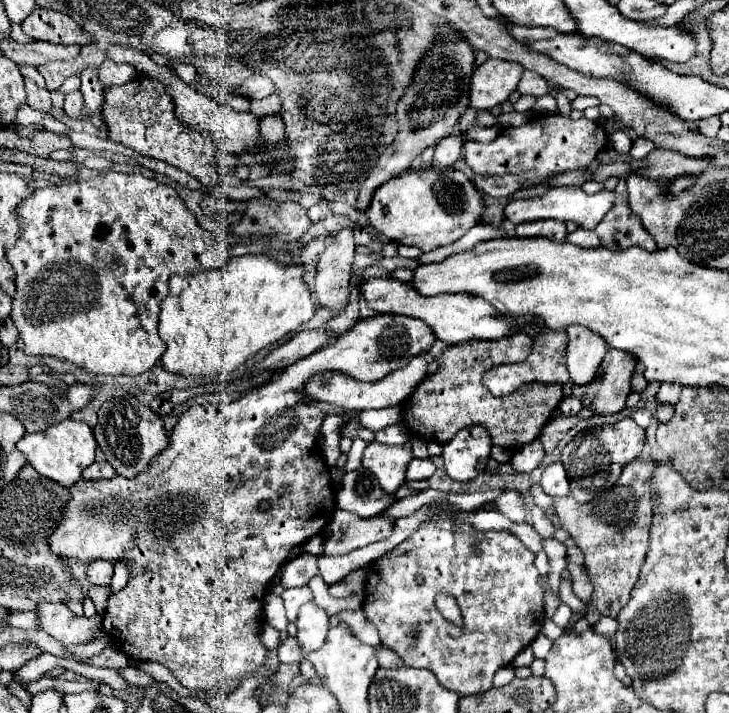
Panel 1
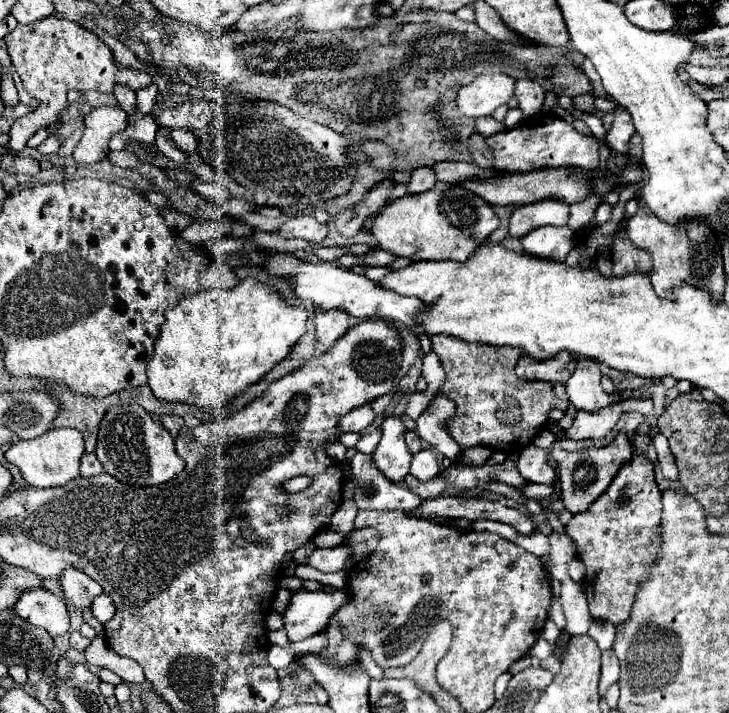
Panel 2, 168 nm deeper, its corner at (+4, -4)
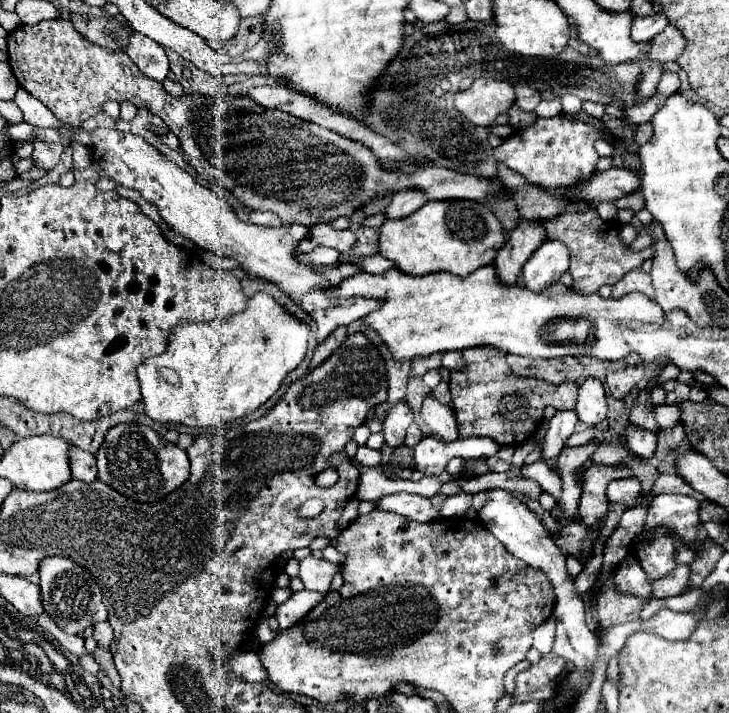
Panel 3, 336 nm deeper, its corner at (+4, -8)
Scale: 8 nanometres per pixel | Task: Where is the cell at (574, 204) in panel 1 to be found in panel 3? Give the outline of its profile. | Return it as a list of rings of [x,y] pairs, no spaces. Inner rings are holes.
[[[523,220],[515,232],[507,238],[507,244],[499,250],[495,260],[497,276],[503,284],[515,284],[523,264],[531,258],[531,254],[545,242],[543,226],[539,222]]]

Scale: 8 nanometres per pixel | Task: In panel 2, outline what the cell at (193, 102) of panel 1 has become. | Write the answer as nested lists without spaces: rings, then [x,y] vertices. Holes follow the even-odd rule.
[[[175,128],[171,132],[171,138],[175,140],[177,148],[187,152],[187,154],[195,154],[199,150],[199,138],[197,138],[197,134],[191,128],[179,128],[179,130]]]

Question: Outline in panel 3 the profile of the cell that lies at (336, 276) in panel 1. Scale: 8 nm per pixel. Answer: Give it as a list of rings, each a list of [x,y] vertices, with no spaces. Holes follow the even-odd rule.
[[[343,326],[343,328],[337,328],[323,344],[319,344],[317,348],[315,348],[315,354],[313,354],[313,360],[311,360],[311,364],[309,364],[309,370],[313,370],[313,368],[317,368],[319,364],[323,364],[341,344],[343,344],[343,340],[347,338],[347,328]]]

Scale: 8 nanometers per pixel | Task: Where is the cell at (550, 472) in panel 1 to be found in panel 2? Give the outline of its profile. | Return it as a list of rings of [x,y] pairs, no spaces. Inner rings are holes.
[[[533,444],[523,448],[519,454],[519,472],[527,482],[533,484],[553,484],[557,480],[557,472],[547,464],[547,450],[539,450]]]

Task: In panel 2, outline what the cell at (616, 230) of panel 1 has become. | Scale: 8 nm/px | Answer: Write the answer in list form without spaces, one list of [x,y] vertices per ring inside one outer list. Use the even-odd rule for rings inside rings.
[[[623,224],[613,232],[611,262],[613,262],[613,274],[615,276],[625,276],[627,272],[633,272],[633,270],[651,272],[651,268],[653,268],[651,254],[647,250],[643,250],[643,248],[637,248],[627,238]]]

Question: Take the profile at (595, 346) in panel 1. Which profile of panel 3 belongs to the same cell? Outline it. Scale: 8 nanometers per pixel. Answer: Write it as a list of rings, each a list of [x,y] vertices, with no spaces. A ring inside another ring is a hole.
[[[589,378],[579,386],[579,398],[577,398],[577,416],[581,422],[585,422],[589,428],[597,426],[607,418],[607,402],[605,402],[605,388],[599,380]]]

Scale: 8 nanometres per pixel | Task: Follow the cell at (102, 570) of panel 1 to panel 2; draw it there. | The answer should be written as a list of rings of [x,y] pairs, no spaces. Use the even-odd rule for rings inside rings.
[[[69,568],[61,574],[61,586],[63,586],[63,596],[67,604],[77,606],[79,610],[85,610],[87,606],[91,606],[93,598],[99,596],[103,592],[103,588],[99,586],[97,580],[93,580],[91,576]]]

